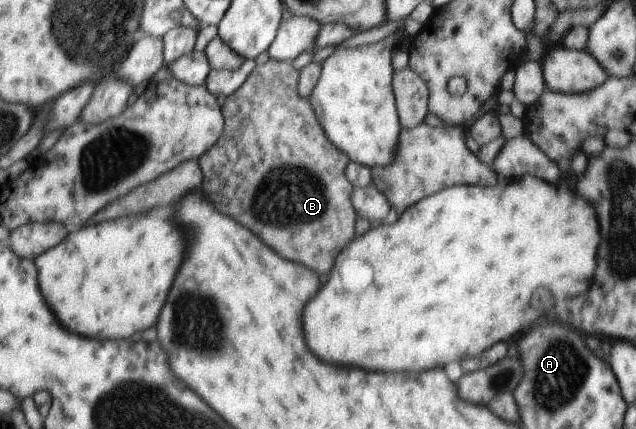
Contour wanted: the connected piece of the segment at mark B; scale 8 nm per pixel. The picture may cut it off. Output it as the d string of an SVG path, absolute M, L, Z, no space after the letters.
M269 59L266 64L262 66L256 66L256 71L250 76L250 79L232 96L227 98L226 104L223 106L223 112L227 117L226 131L223 134L223 138L211 151L208 151L199 162L206 172L206 182L210 184L204 184L204 192L208 194L210 200L214 200L216 208L222 210L224 214L230 214L230 216L236 216L244 226L252 228L256 232L256 236L260 236L266 244L272 244L272 248L276 248L276 252L280 252L280 256L288 256L288 260L296 260L302 264L302 256L304 256L304 266L312 268L314 272L320 272L320 274L328 274L332 264L334 264L334 258L338 256L338 252L348 244L355 240L355 222L357 219L356 212L352 208L352 202L350 202L350 196L353 192L353 186L348 182L346 174L346 166L351 161L346 154L340 152L331 140L328 140L326 133L322 130L318 118L316 118L315 110L311 104L310 97L302 97L298 93L298 84L300 79L300 71L296 70L290 62L274 61Z

